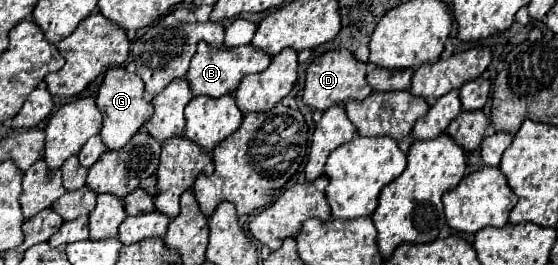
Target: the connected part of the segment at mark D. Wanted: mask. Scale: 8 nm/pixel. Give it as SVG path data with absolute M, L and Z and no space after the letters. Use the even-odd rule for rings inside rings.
M340 48L318 56L306 70L306 88L304 88L304 102L314 110L328 110L334 104L344 104L350 98L366 98L372 94L372 88L366 84L368 66L354 58L352 52Z

